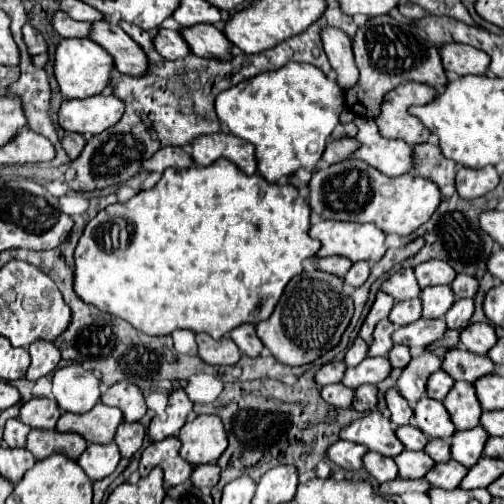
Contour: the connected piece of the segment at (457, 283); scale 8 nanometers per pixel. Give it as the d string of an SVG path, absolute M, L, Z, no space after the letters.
M458 274L452 282L452 292L456 294L456 298L474 298L478 290L478 280L474 280L468 274Z

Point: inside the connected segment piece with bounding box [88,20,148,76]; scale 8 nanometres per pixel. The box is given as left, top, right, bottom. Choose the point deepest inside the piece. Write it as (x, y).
(129, 58)

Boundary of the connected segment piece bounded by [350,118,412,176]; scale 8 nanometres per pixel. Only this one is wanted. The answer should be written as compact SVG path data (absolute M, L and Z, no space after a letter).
M356 118L358 132L354 138L360 146L352 152L352 158L364 160L388 176L400 176L412 170L412 148L402 140L390 140L378 134L372 118Z

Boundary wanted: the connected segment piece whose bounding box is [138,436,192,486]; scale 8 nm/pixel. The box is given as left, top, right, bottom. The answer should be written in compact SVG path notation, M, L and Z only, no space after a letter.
M168 436L160 442L152 442L140 456L140 476L146 476L152 468L160 466L164 470L164 484L178 486L186 482L192 474L192 464L188 464L178 454L180 440L176 436Z

